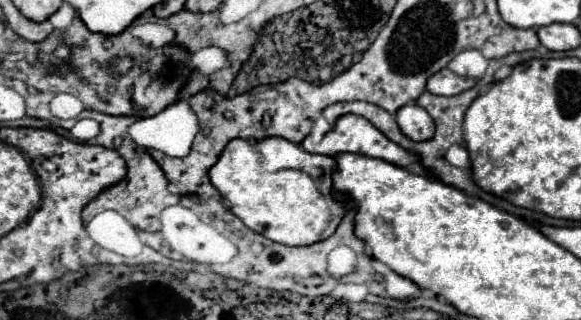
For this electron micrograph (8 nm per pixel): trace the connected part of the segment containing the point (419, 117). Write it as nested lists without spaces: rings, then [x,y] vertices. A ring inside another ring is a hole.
[[[415,103],[403,105],[395,113],[395,119],[397,119],[397,125],[401,127],[401,131],[413,141],[427,141],[435,133],[435,123],[433,123],[431,115]]]

